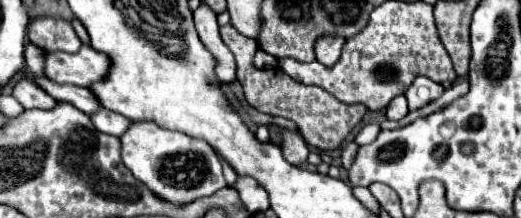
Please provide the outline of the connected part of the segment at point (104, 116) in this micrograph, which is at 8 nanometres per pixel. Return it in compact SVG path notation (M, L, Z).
M101 109L97 111L95 115L91 115L91 119L95 121L95 127L107 135L115 135L115 137L121 137L129 127L131 127L131 119L115 113L115 111L107 111L107 109Z

